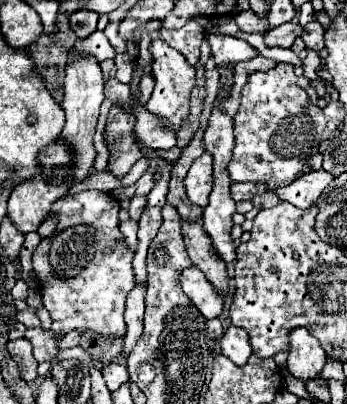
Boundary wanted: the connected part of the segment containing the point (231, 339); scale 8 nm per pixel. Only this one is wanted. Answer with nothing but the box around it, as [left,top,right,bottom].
[220,326,252,366]

